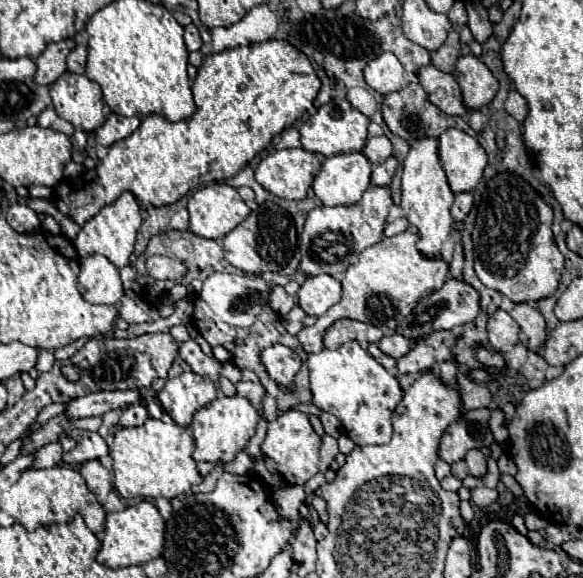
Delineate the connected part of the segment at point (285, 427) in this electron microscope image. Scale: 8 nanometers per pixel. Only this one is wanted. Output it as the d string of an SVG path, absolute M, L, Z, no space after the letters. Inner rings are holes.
M286 411L270 421L268 435L262 443L262 451L276 461L278 473L291 485L304 485L318 473L318 449L320 437L314 433L308 417L300 411Z

